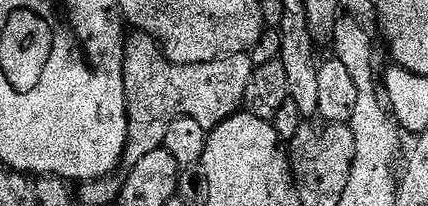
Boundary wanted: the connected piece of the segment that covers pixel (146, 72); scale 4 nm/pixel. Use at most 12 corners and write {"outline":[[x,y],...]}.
{"outline":[[133,33],[122,165],[164,147],[175,119],[212,130],[245,106],[245,52],[170,62]]}

